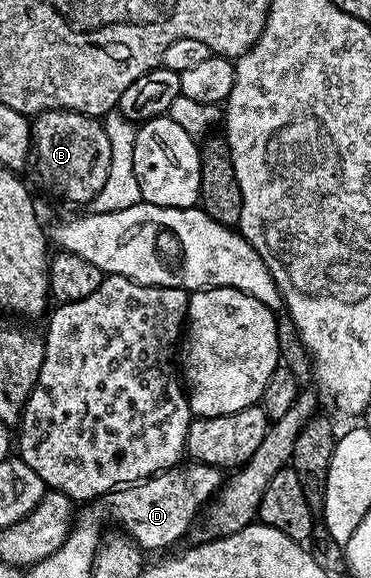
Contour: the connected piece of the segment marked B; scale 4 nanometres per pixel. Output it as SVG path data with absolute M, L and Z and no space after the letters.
M46 110L32 122L32 167L42 186L70 202L93 203L108 180L112 144L105 125L97 118L71 110Z

